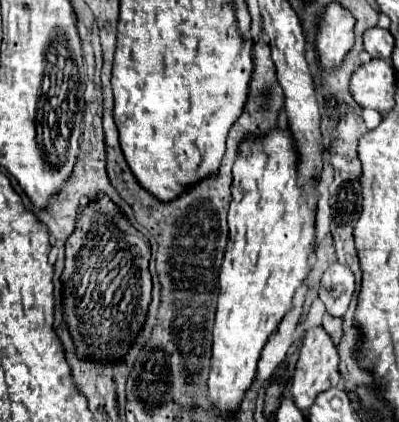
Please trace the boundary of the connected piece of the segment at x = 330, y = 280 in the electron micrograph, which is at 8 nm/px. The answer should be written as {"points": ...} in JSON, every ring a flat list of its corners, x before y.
{"points":[[333,263,321,277,319,299,333,317,343,317,355,291,355,277,347,265]]}

